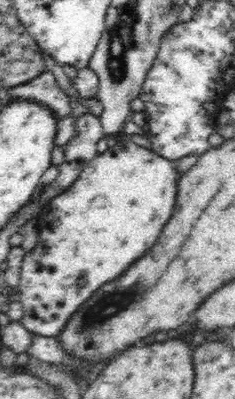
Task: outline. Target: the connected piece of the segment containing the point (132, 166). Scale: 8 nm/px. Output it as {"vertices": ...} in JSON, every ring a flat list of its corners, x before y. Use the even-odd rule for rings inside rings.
{"vertices":[[122,140,118,141,113,147,108,148,103,153,98,153,96,157,92,158,79,173,78,179,70,185,69,188,63,190,54,199,51,199,48,204,48,209,44,205,44,211,38,213,37,228,44,229,46,231,38,231,38,243,36,247,24,255,22,259,22,268,20,269,20,283,17,287,20,292,18,296,18,301,23,305,23,316,20,319,21,323,30,333,43,335,43,336,54,336,56,337,61,331,63,326,65,326,70,317,73,316,75,311,88,299,93,298,96,292,98,292,108,281,120,277,136,259,140,259,154,243,156,239,160,237,164,225,168,223,168,219,172,217,174,211,175,197,177,196,177,183,179,180,179,173,172,166,173,162,167,160,165,157,160,157,157,152,152,149,147,149,138,146,132,140]]}

